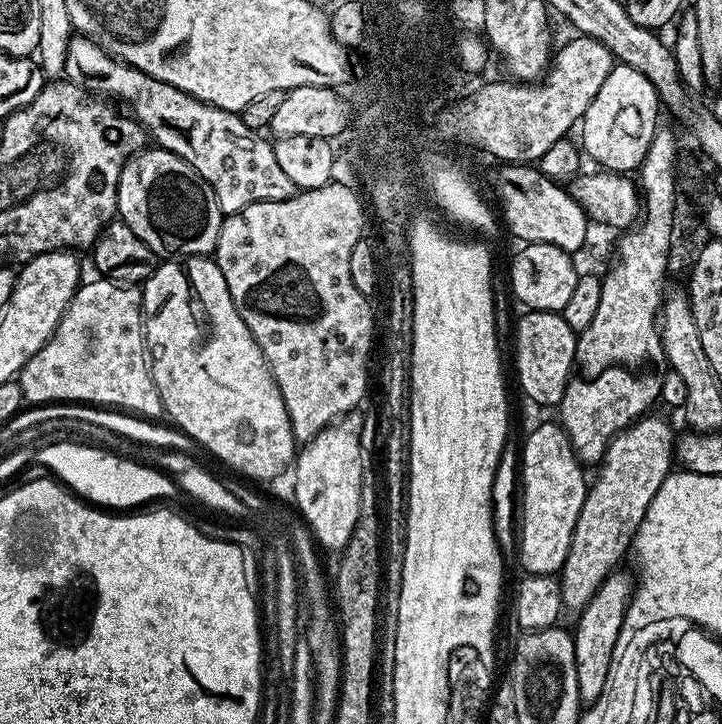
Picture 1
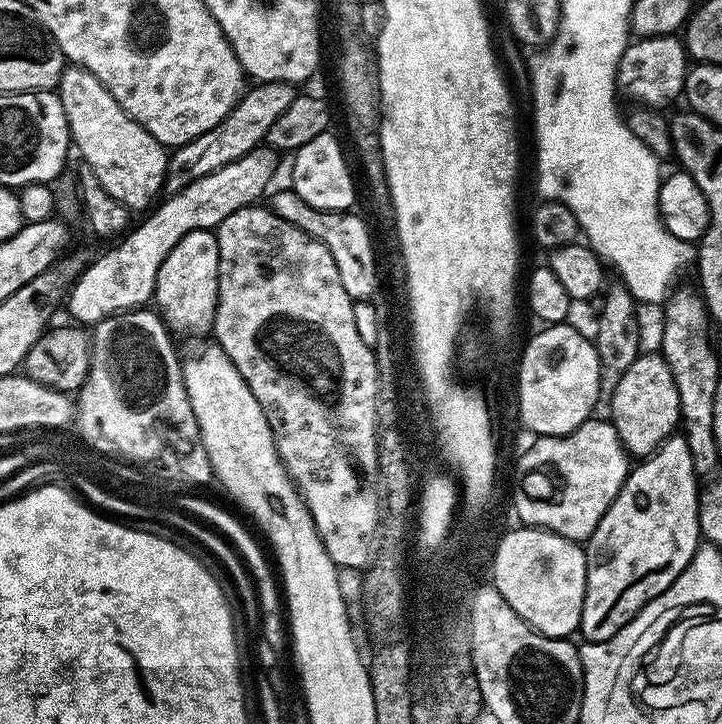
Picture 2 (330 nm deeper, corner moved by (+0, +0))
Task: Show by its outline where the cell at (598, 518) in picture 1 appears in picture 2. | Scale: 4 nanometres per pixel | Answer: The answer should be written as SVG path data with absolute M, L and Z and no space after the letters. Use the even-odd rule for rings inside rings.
M641 354L636 361L619 373L620 381L612 392L612 413L610 419L620 432L620 442L633 457L647 458L677 431L680 419L680 399L678 398L678 386L674 382L672 372L668 369L668 363L664 361L663 355L647 356Z

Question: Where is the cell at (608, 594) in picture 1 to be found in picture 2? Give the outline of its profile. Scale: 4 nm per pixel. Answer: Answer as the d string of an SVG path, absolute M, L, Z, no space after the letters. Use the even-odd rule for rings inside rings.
M680 434L671 435L651 456L637 464L640 465L638 465L637 468L635 465L635 467L629 471L628 481L625 482L622 486L622 490L616 495L616 501L608 508L607 519L609 521L612 520L612 525L608 528L608 557L606 557L601 564L593 563L588 570L588 588L584 591L582 618L580 619L580 626L578 629L579 635L584 635L582 637L585 641L606 640L618 634L627 623L630 623L631 620L642 611L647 603L663 594L672 583L676 582L678 576L686 570L687 564L692 562L696 549L701 547L702 544L702 537L700 535L700 502L702 499L702 492L699 487L696 489L698 473L687 439Z

